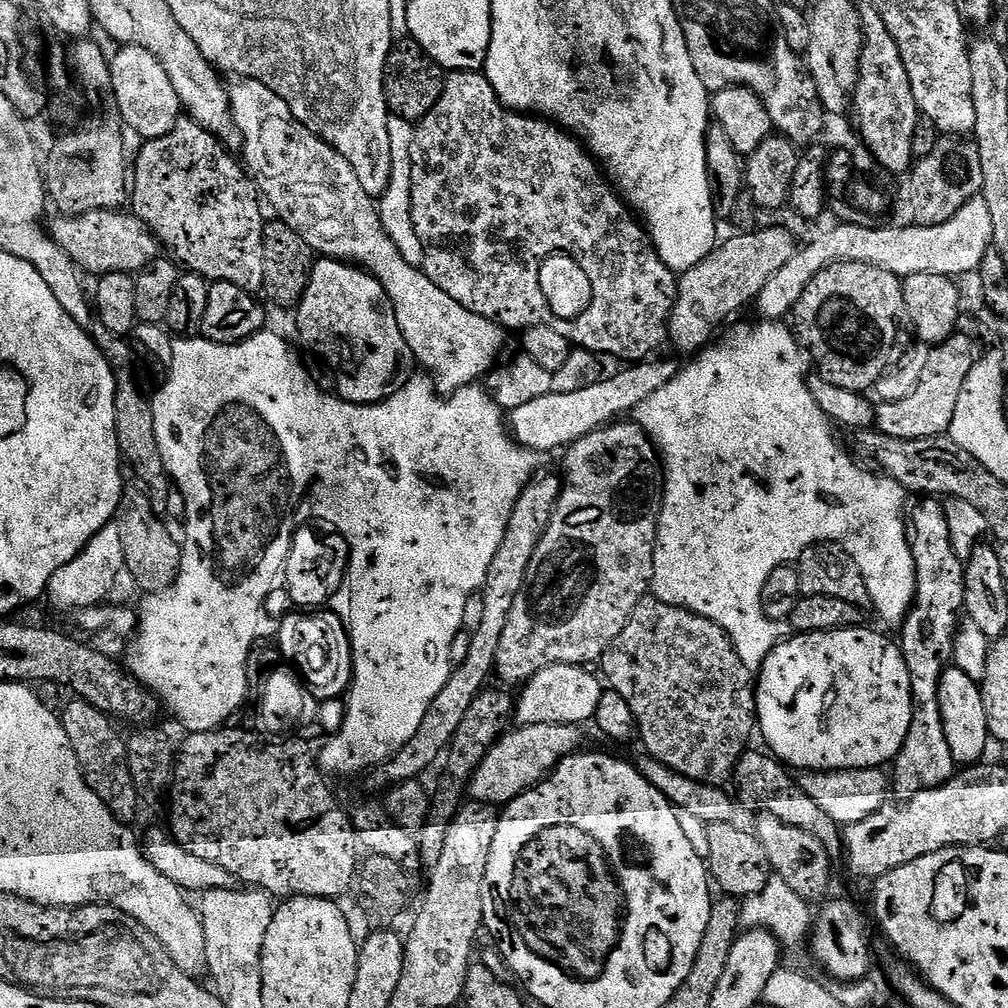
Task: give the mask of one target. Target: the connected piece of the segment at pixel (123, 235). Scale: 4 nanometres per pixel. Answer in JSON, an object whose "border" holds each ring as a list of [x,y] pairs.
{"border":[[[94,207],[68,212],[49,221],[49,235],[89,275],[101,276],[113,271],[137,272],[157,257],[158,241],[151,227],[135,213]]]}

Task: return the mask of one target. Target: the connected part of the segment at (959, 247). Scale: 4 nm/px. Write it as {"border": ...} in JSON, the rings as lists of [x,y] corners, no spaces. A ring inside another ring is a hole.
{"border":[[[977,194],[972,197],[972,199],[965,202],[962,206],[962,210],[958,210],[958,214],[954,214],[954,218],[950,218],[946,222],[942,222],[941,224],[917,224],[915,222],[909,223],[910,226],[907,228],[906,225],[900,224],[897,228],[867,228],[864,224],[836,224],[833,226],[829,232],[824,232],[821,236],[816,236],[812,241],[809,242],[808,245],[805,246],[804,249],[802,247],[799,250],[796,250],[793,256],[790,258],[788,262],[786,262],[781,269],[777,270],[769,280],[766,282],[763,289],[760,291],[760,295],[756,297],[754,304],[755,307],[760,307],[762,313],[760,313],[763,317],[766,318],[784,318],[784,315],[791,313],[793,309],[796,307],[796,302],[799,300],[800,295],[804,293],[806,290],[806,286],[813,280],[814,277],[817,276],[821,272],[823,268],[827,268],[829,264],[833,264],[835,262],[839,262],[841,260],[867,260],[869,263],[878,264],[883,268],[888,268],[890,271],[896,273],[897,276],[903,278],[909,276],[910,274],[914,274],[915,272],[938,272],[942,273],[944,276],[957,277],[958,272],[972,272],[975,273],[977,269],[980,267],[980,263],[982,262],[982,258],[986,254],[986,250],[990,247],[993,247],[994,244],[994,218],[990,218],[990,206],[986,204],[984,201],[983,195]]]}

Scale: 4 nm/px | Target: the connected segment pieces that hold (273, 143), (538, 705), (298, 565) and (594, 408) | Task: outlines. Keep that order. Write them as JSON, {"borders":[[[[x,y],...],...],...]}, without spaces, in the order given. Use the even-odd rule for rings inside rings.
{"borders":[[[[259,78],[237,80],[240,81],[228,88],[228,97],[232,102],[232,117],[236,119],[240,133],[244,136],[242,156],[263,199],[272,203],[272,208],[276,211],[273,213],[298,234],[302,234],[302,238],[312,249],[320,251],[321,248],[324,251],[321,253],[334,258],[351,258],[353,261],[363,262],[363,265],[369,268],[395,306],[395,317],[398,318],[399,328],[406,338],[409,353],[414,358],[416,356],[417,360],[427,367],[427,371],[433,372],[438,378],[442,375],[448,377],[452,381],[453,389],[467,387],[479,381],[476,380],[479,376],[487,377],[501,355],[499,352],[504,344],[505,329],[498,326],[495,319],[479,316],[468,307],[462,306],[450,294],[446,294],[426,275],[423,267],[406,262],[398,246],[383,228],[377,201],[358,180],[354,166],[339,149],[332,147],[311,128],[301,124],[276,89]]],[[[547,664],[544,668],[537,668],[527,677],[524,689],[514,704],[514,712],[525,724],[579,724],[583,725],[584,720],[591,721],[598,710],[598,698],[602,696],[605,689],[600,685],[601,677],[587,672],[587,667],[578,664]]],[[[310,526],[293,531],[291,550],[285,564],[284,579],[292,600],[300,608],[320,608],[330,596],[343,587],[347,577],[350,550],[345,538],[338,532],[322,534]]],[[[644,360],[633,368],[624,368],[617,376],[601,378],[573,392],[551,391],[530,402],[515,405],[510,412],[510,431],[519,443],[535,450],[563,449],[575,440],[581,440],[595,428],[615,421],[624,411],[637,409],[650,393],[676,376],[678,364],[672,360]]]]}

